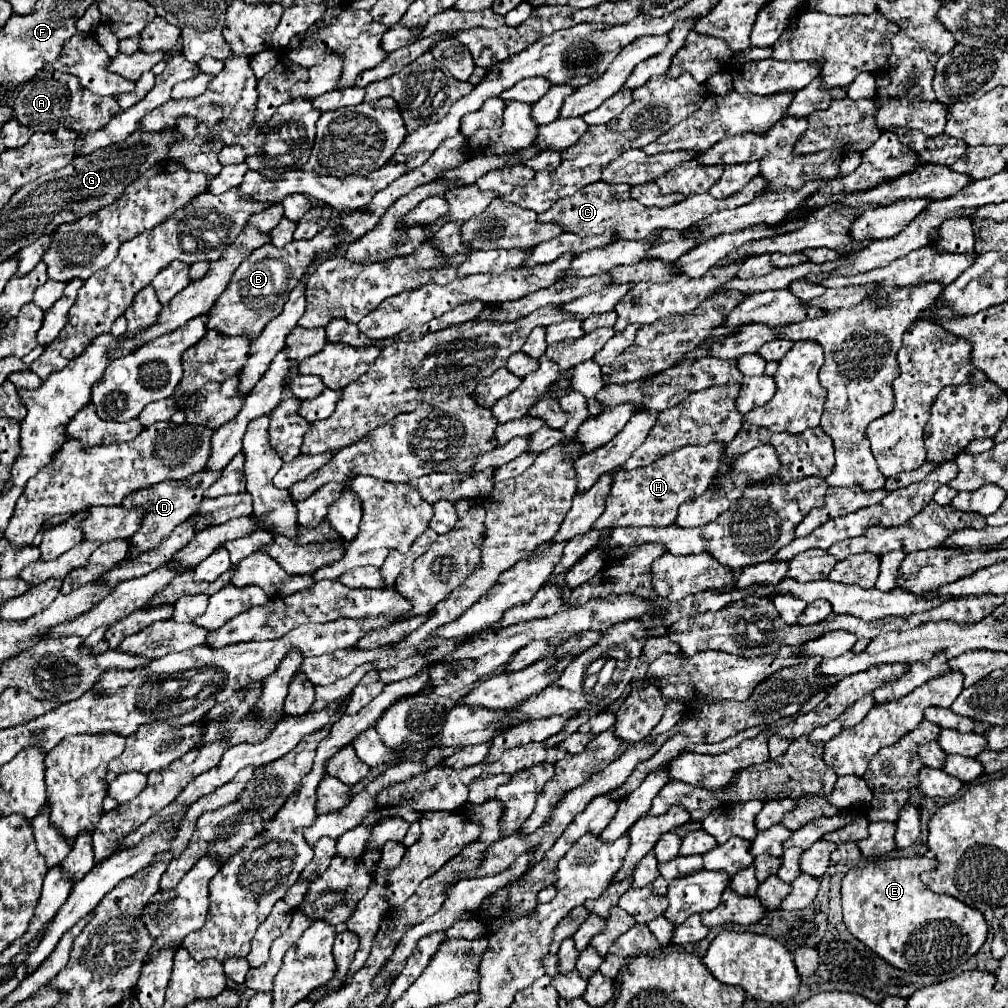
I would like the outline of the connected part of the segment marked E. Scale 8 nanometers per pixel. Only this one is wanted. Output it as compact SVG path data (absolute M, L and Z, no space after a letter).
M924 854L920 858L896 858L896 860L876 860L864 868L852 868L842 880L842 914L844 924L852 936L864 942L872 952L884 958L888 964L912 972L912 974L944 974L966 960L970 960L988 936L988 924L982 912L950 898L946 894L934 894L920 882L924 870L934 870L936 858Z

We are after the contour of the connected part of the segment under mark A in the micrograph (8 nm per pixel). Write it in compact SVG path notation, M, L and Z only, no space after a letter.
M42 70L34 80L30 80L30 84L22 86L16 96L14 110L18 112L18 120L34 132L66 126L78 134L88 134L106 126L108 120L120 112L120 106L112 96L94 96L92 92L86 92L86 88L78 84L76 76L58 70Z

